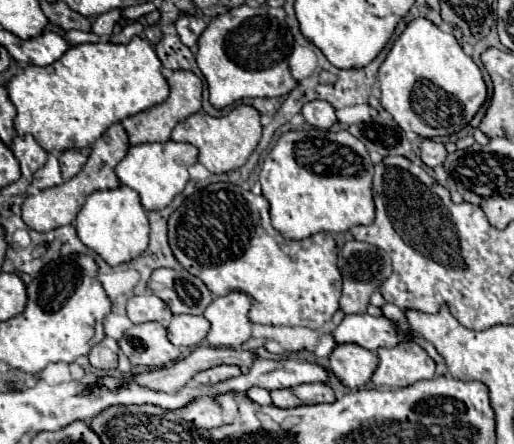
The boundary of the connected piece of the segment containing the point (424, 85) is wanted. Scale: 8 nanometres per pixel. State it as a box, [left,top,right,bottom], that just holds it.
[378,18,488,138]

